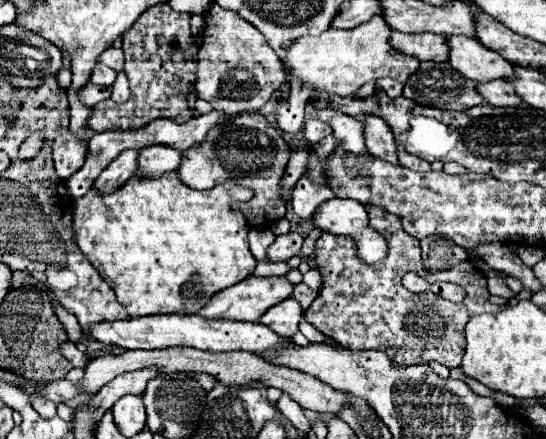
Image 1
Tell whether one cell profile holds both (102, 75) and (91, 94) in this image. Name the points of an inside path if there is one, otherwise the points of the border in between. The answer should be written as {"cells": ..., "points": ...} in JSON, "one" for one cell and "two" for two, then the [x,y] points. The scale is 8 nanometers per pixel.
{"cells":"two","points":[[90,81],[93,84],[101,85],[102,87],[111,87]]}

